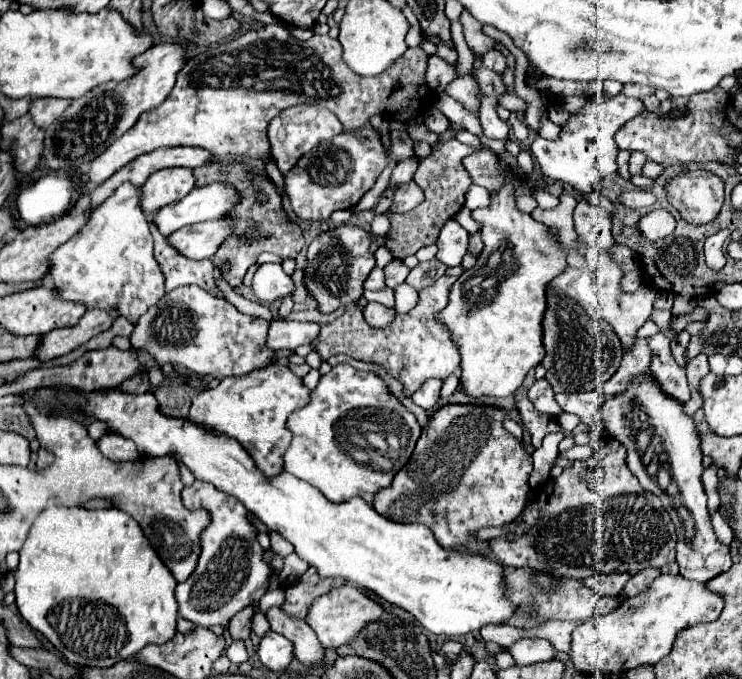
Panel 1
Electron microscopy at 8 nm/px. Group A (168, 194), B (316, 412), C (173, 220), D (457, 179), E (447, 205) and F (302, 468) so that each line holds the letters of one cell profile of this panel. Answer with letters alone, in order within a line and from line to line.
A
B F
C
D E

